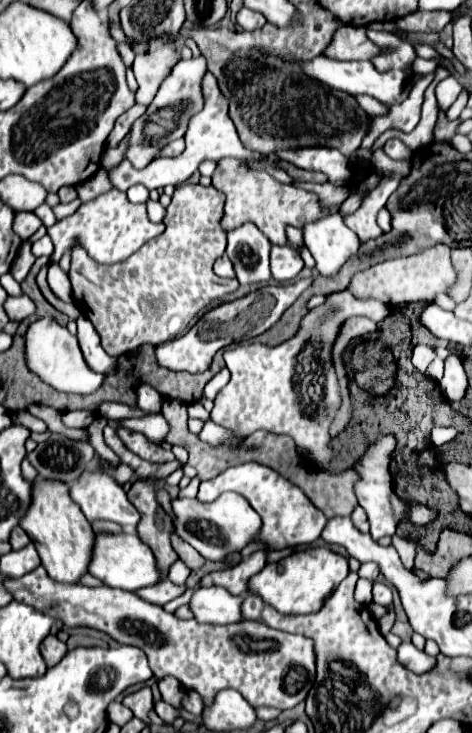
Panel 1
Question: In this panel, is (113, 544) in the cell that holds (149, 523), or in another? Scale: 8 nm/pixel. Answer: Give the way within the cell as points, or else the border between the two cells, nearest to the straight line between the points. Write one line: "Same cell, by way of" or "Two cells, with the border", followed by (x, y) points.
Two cells, with the border (134, 531), (148, 545), (149, 550), (152, 550), (156, 558), (156, 567), (158, 567), (162, 579)

